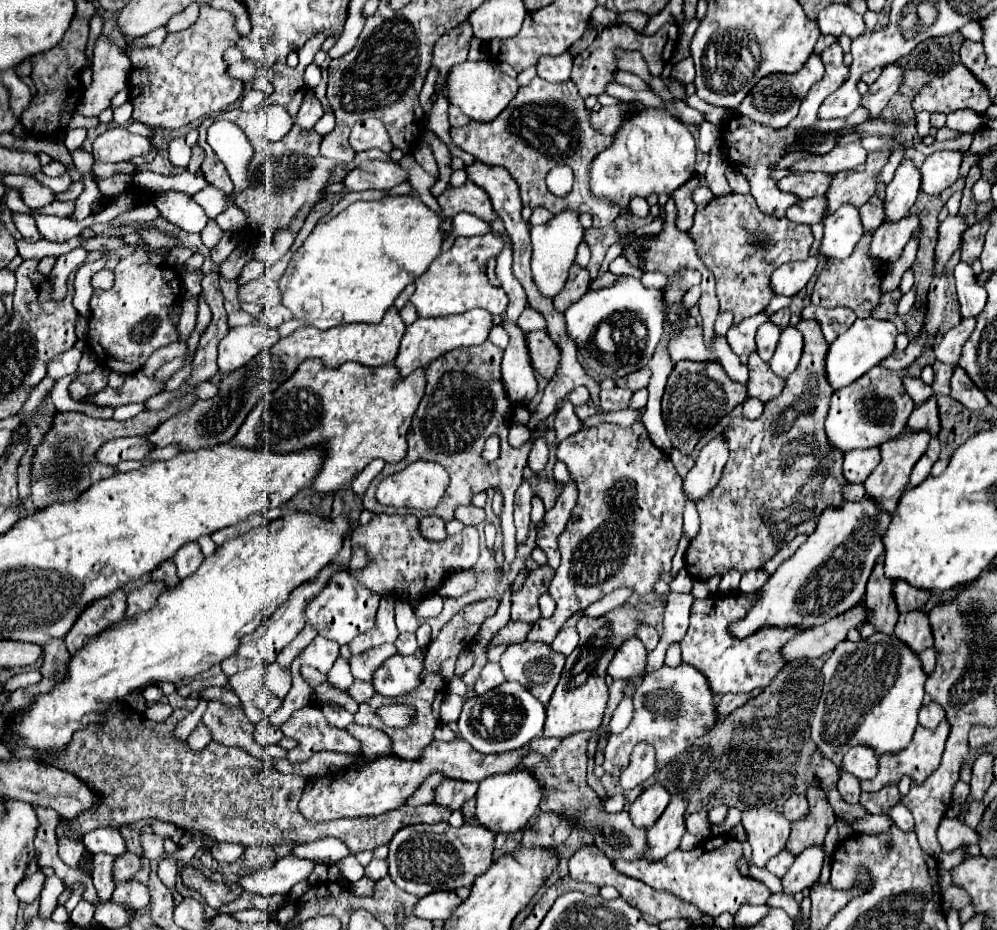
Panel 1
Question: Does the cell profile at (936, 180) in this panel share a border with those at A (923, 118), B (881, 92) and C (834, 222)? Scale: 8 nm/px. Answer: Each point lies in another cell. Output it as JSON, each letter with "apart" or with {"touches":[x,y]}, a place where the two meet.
{"A":"apart","B":"apart","C":"apart"}

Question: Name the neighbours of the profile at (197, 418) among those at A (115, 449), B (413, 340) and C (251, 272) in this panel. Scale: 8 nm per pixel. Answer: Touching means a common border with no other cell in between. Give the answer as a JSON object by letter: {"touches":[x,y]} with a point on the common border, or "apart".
{"A":{"touches":[150,441]},"B":{"touches":[400,343]},"C":"apart"}

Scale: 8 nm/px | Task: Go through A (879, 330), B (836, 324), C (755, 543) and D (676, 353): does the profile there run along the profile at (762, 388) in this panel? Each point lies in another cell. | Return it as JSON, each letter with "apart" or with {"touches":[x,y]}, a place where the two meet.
{"A":"apart","B":"apart","C":{"touches":[780,393]},"D":"apart"}

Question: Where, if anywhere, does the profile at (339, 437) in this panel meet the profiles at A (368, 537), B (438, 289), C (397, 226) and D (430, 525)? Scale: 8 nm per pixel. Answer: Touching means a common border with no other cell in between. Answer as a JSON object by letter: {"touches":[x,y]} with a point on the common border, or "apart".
{"A":"apart","B":"apart","C":"apart","D":"apart"}

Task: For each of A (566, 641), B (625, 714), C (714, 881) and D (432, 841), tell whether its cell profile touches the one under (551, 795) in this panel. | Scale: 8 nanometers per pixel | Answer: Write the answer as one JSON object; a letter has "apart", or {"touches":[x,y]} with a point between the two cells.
{"A":"apart","B":{"touches":[587,745]},"C":{"touches":[627,860]},"D":"apart"}

